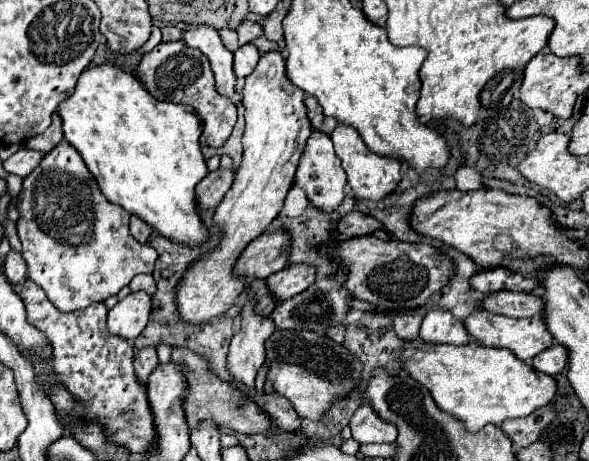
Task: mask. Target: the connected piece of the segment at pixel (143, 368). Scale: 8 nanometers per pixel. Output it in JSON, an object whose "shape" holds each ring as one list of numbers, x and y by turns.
{"shape":[[143,347,143,349,137,351,137,355,135,355,135,373,137,373,141,383,147,383,147,377,151,373,151,369,155,369,155,363,159,363,155,347]]}

